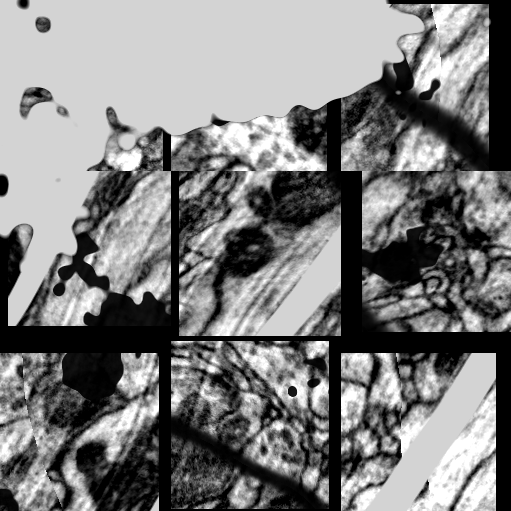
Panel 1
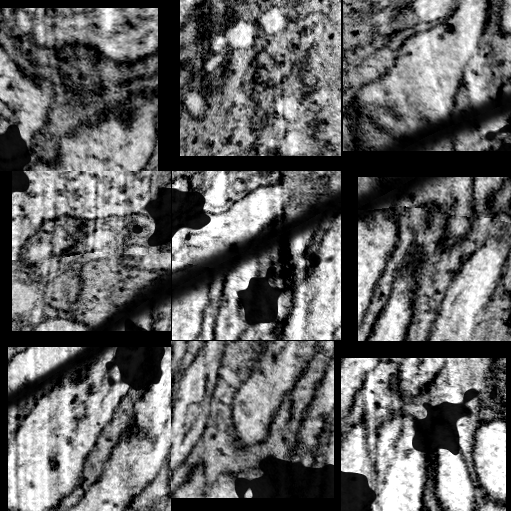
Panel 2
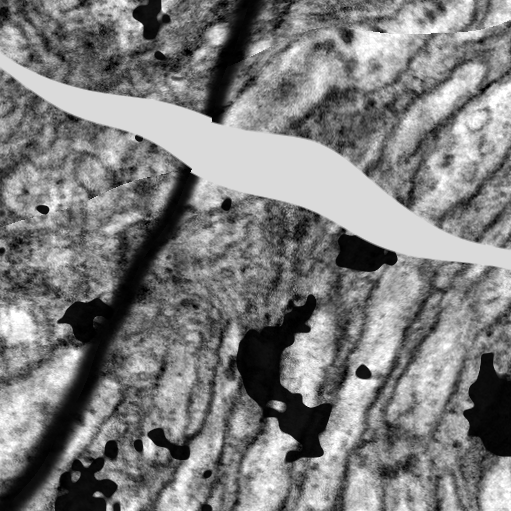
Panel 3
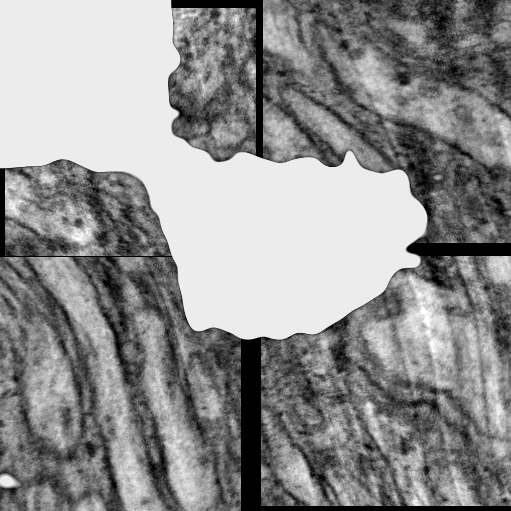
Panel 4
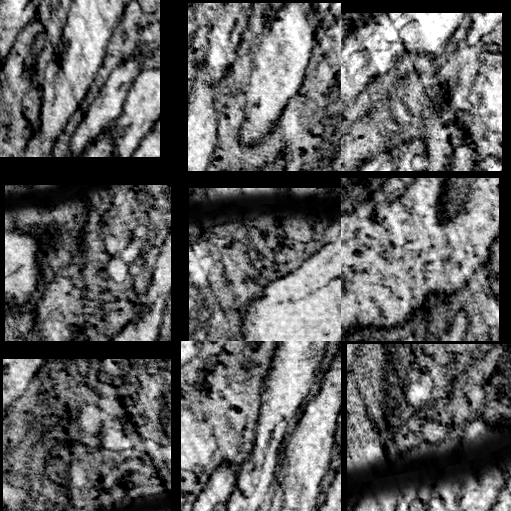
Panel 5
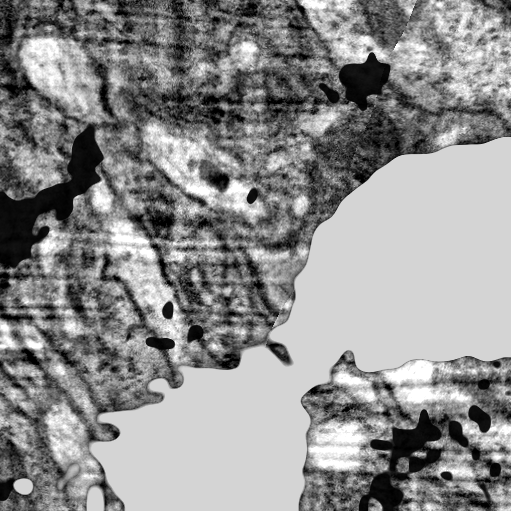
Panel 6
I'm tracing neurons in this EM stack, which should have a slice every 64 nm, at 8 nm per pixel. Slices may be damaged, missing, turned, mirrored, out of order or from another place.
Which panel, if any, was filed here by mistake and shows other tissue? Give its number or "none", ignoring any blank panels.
1

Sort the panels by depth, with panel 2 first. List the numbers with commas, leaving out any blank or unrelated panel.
2, 3, 4, 5, 6

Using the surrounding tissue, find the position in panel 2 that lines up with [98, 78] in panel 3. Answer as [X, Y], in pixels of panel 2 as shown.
[82, 114]

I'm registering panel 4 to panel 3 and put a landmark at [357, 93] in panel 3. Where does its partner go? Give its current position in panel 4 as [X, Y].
[393, 119]

